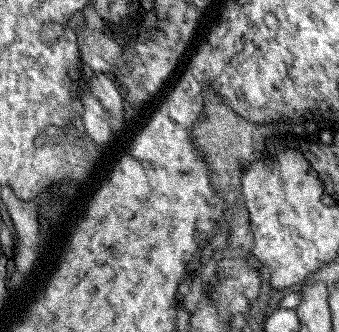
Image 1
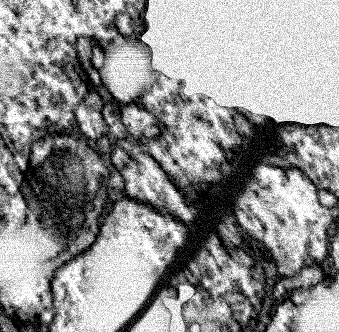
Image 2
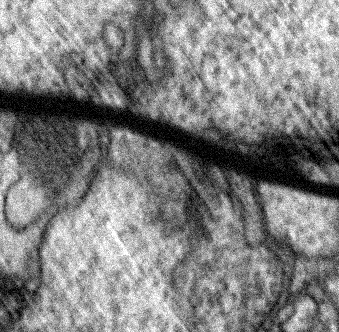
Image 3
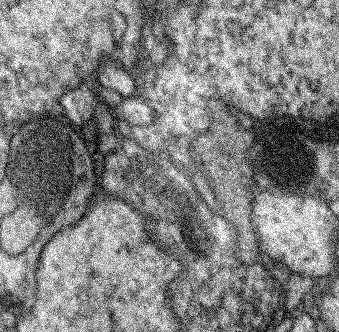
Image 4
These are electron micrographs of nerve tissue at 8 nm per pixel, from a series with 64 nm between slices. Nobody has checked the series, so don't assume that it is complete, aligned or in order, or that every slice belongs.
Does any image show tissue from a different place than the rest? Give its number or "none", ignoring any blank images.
none

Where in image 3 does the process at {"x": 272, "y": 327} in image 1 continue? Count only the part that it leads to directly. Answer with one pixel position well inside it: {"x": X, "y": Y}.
{"x": 304, "y": 315}

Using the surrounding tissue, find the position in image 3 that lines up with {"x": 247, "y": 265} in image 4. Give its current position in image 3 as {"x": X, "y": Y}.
{"x": 251, "y": 246}

